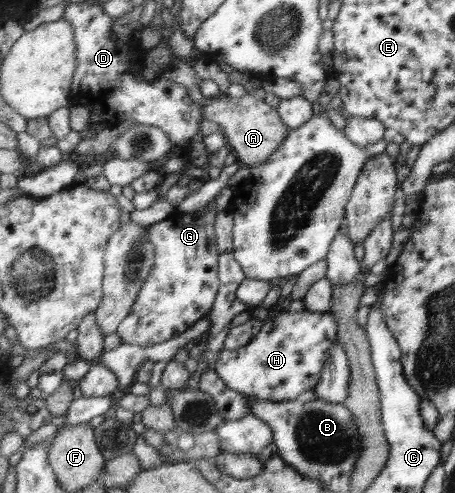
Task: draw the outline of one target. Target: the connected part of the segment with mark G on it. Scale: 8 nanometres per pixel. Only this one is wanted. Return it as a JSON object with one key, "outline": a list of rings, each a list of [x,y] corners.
{"outline":[[[208,204],[195,212],[182,212],[177,208],[164,222],[149,228],[148,236],[155,244],[157,261],[140,291],[131,316],[120,325],[118,333],[126,343],[149,347],[168,342],[190,330],[199,320],[210,316],[219,290],[219,249],[214,231],[216,215]]]}

